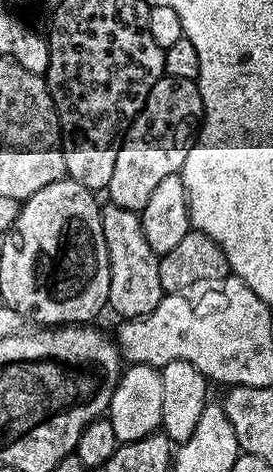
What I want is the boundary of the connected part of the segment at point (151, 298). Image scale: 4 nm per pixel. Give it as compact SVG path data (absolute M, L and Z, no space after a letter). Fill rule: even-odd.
M107 203L102 208L104 242L108 246L110 259L110 299L109 311L114 311L122 320L136 320L152 314L164 295L160 286L159 256L144 238L142 217L132 210Z

